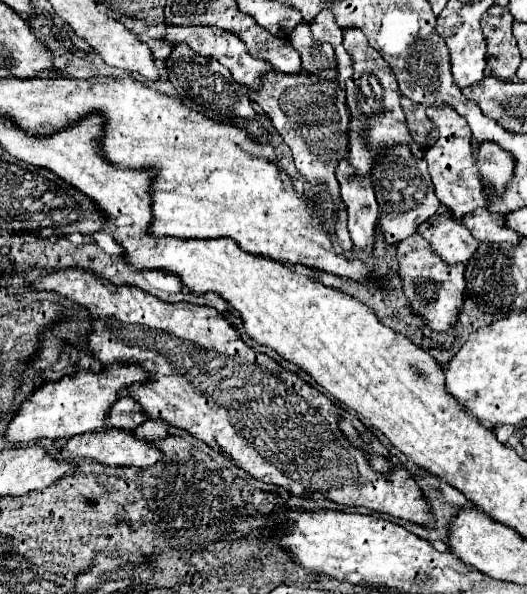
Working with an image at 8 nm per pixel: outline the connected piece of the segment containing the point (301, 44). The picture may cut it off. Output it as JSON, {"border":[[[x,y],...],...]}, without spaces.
{"border":[[[300,23],[290,35],[288,35],[290,45],[300,53],[302,57],[302,69],[308,71],[310,75],[316,75],[322,81],[332,83],[338,87],[338,73],[336,73],[336,59],[334,59],[334,49],[330,43],[322,47],[312,35],[310,35],[310,25]]]}

